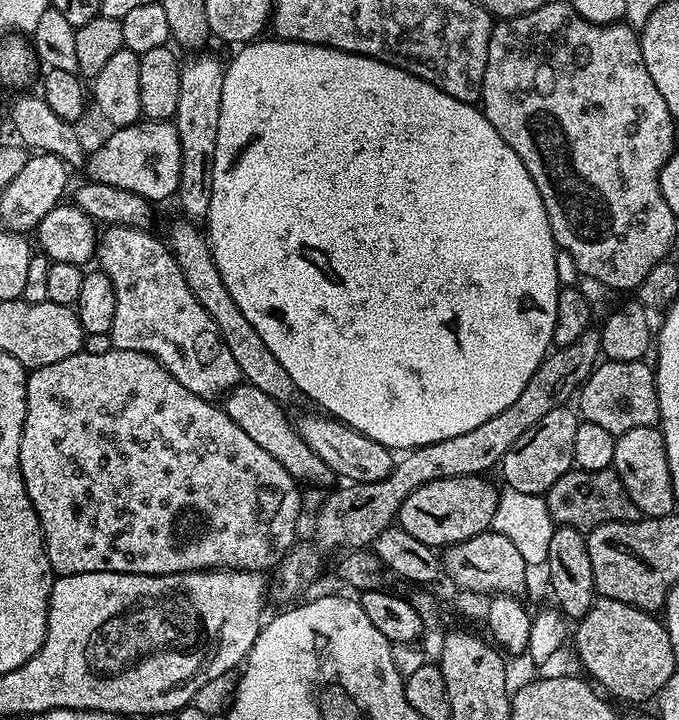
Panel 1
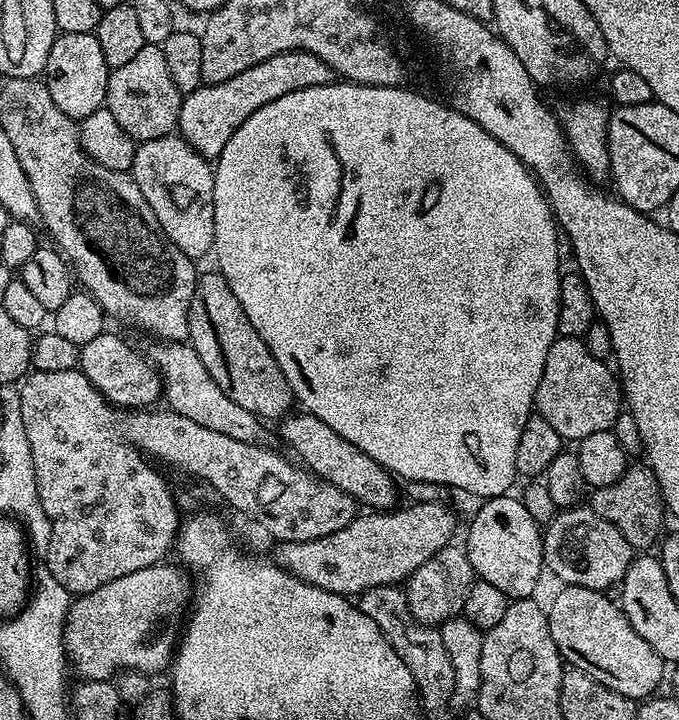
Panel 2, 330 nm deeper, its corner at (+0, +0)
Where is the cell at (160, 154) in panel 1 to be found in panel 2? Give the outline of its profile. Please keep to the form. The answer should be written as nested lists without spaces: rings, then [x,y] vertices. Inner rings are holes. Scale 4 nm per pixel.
[[[283,52],[274,54],[274,58],[266,58],[266,62],[258,62],[258,66],[250,66],[250,70],[242,70],[242,74],[234,74],[226,82],[217,84],[201,83],[200,87],[187,93],[180,102],[179,135],[183,136],[191,148],[202,154],[209,162],[216,161],[226,150],[226,142],[234,138],[234,130],[254,114],[266,102],[274,102],[274,98],[282,98],[282,94],[290,94],[294,90],[306,90],[306,86],[326,86],[333,83],[334,73],[322,58],[314,58],[309,52]]]

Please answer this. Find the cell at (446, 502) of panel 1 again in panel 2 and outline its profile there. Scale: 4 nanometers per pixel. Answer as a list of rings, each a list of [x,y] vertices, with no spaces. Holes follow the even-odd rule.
[[[296,410],[285,416],[279,421],[278,436],[296,451],[295,459],[307,471],[320,477],[330,486],[338,486],[338,490],[350,494],[355,498],[357,505],[368,510],[392,510],[397,507],[397,477],[386,471],[378,462],[374,462],[370,454],[362,454],[362,450],[358,450],[354,442],[346,442],[346,438],[330,430],[330,426],[326,426],[326,422],[322,422],[322,418],[318,418],[314,413]]]

